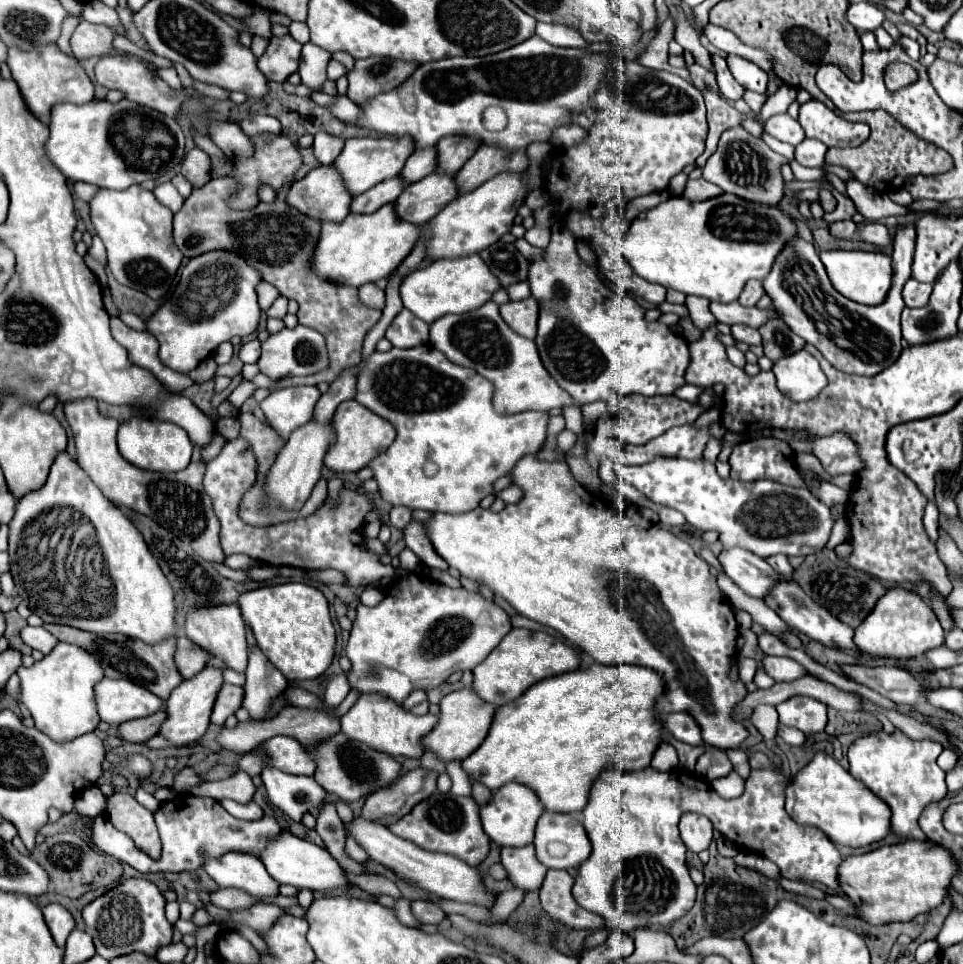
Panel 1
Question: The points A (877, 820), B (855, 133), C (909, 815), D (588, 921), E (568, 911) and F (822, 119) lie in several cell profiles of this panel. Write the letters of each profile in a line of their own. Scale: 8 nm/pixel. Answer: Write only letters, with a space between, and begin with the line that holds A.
A
B F
C
D E

